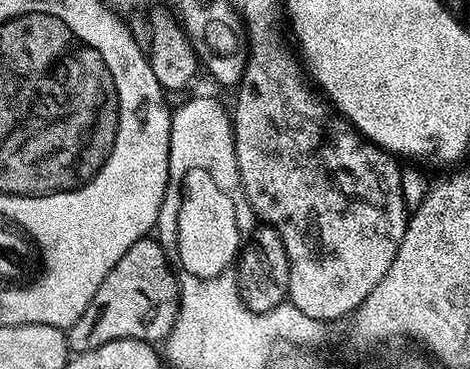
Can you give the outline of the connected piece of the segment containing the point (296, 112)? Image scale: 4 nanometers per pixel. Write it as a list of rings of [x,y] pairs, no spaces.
[[[252,74],[252,78],[248,78],[248,82],[240,82],[239,85],[244,87],[244,94],[238,90],[235,91],[236,111],[234,109],[231,111],[230,121],[240,183],[244,189],[245,203],[249,207],[252,205],[253,212],[260,217],[259,221],[263,225],[273,226],[278,232],[278,236],[282,236],[282,244],[286,248],[288,257],[287,301],[291,305],[297,306],[302,312],[306,312],[306,316],[310,316],[321,324],[330,323],[336,317],[351,315],[363,307],[370,292],[374,292],[374,288],[380,283],[382,276],[386,276],[386,272],[402,244],[402,236],[408,226],[410,213],[404,206],[400,187],[401,167],[396,167],[397,159],[393,155],[364,143],[357,133],[339,134],[334,127],[324,123],[325,115],[323,113],[312,114],[312,110],[308,110],[308,102],[304,102],[304,94],[300,94],[300,90],[296,90],[296,82],[268,82],[268,74],[260,74],[260,78],[256,78],[256,74]]]

